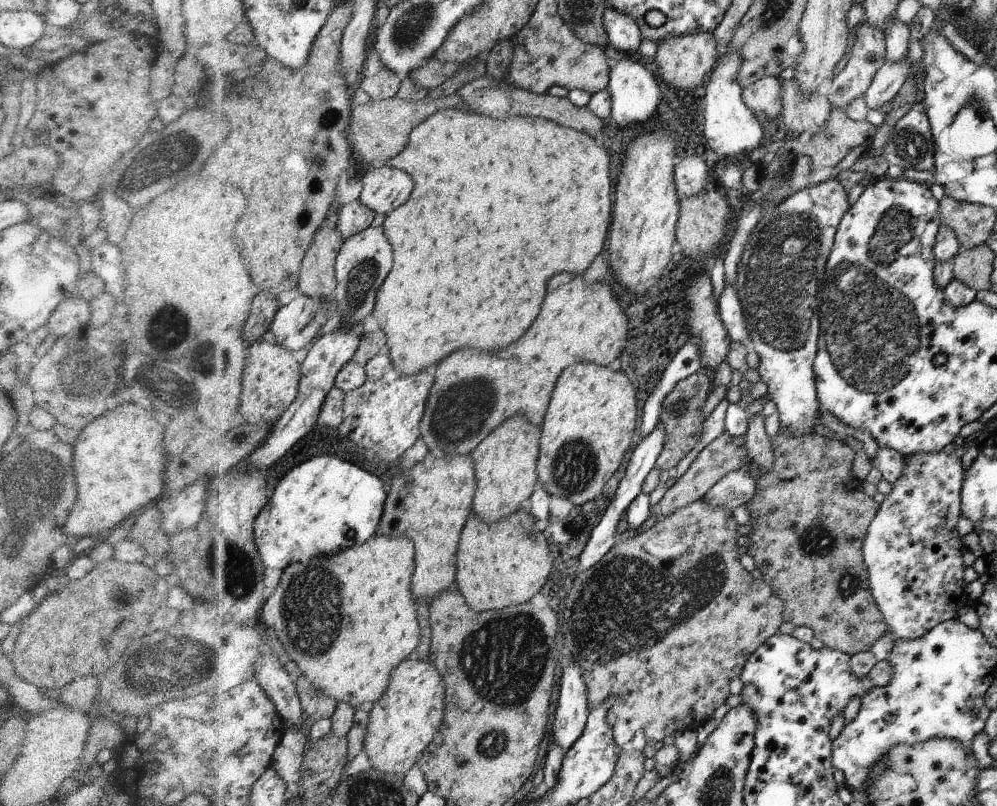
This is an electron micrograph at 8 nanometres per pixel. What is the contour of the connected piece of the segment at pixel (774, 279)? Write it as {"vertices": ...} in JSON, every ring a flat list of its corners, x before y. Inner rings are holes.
{"vertices":[[838,176,824,180,815,186,810,186,810,188,802,186,796,189,793,195,786,196,785,199,780,200,778,205,773,205,768,213,763,212,762,216,756,224,756,228,750,238,750,250,749,252,744,252,744,256,738,265,738,276,736,281,737,295,740,304,743,305,743,313,746,321,746,328,749,332,750,347,749,349,755,350,760,358,760,363,757,368,761,381,768,386,767,394,771,398,778,409,779,421,781,426,788,429,793,435,811,435,814,433,812,426,814,424,820,424,818,420,818,411,821,410,820,400,817,396,816,380,813,371,814,362,816,360,816,342,818,342,818,334,821,334,821,330,818,330,818,314,816,310,820,310,820,300,818,300,818,294,820,294,820,286,823,286,825,282,825,268,826,260,829,260,830,246,832,246,832,240,834,240,834,234,836,234,836,228,838,228,838,222,842,220,842,216,845,216,846,211,849,210,850,204,848,203,847,197,848,191,840,184]]}

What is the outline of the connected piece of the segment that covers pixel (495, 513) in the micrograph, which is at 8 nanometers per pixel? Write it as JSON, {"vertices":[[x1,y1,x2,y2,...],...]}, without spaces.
{"vertices":[[514,415,506,424,502,423,500,428,492,431,478,446,471,452,477,472,478,488,477,498,474,499,475,516,487,523,495,523,508,515,514,514,523,506,524,500,528,501,536,486,536,460,540,460,541,427,532,424,526,417]]}

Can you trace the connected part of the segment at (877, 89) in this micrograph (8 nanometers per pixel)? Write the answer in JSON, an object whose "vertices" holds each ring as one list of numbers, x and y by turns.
{"vertices":[[885,60,884,64,879,66,866,92,868,108,880,110,882,106,892,101,909,78,911,68,912,65,908,65,906,61]]}

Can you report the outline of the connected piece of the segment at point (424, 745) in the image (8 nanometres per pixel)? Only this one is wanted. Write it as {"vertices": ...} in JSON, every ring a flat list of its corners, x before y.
{"vertices":[[414,656,403,662,394,671,386,696,370,712,365,750,373,761,373,768,406,777,437,739,445,723,446,709,446,686,438,668,428,658,421,661]]}

